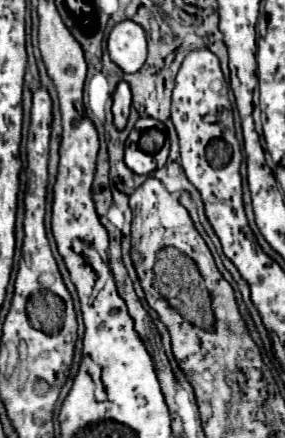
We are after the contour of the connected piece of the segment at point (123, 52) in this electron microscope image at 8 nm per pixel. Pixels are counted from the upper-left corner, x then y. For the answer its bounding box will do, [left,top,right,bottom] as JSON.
[108,21,146,73]

